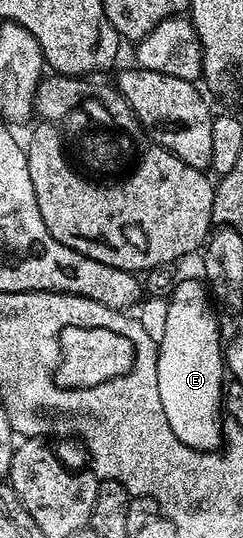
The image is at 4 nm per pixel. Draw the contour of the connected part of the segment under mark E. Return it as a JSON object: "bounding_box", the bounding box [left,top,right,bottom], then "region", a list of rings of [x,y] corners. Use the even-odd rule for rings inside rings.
{"bounding_box":[157,278,227,451],"region":[[[180,278],[169,296],[163,339],[157,343],[158,392],[169,429],[177,433],[179,441],[198,451],[219,451],[224,444],[222,396],[227,370],[220,320],[214,310],[204,280]]]}

